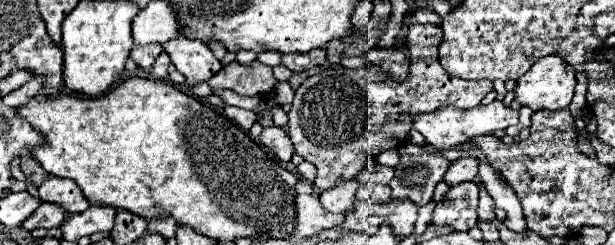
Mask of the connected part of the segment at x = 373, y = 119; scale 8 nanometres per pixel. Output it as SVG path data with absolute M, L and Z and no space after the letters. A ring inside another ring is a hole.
M413 24L409 26L409 34L407 34L407 50L409 50L409 60L411 60L411 72L409 72L409 80L407 82L393 82L387 80L385 74L381 72L379 66L369 66L369 68L359 68L359 70L349 70L349 68L329 68L323 70L315 76L309 76L295 92L291 110L289 110L289 138L295 146L295 152L301 154L307 162L317 166L317 178L315 178L315 186L321 190L333 188L337 184L337 180L351 180L355 178L367 164L373 164L375 158L383 152L391 148L391 140L395 144L401 144L411 126L411 116L415 114L425 114L425 112L433 112L441 106L457 106L457 108L473 108L477 104L481 104L481 100L493 90L493 82L491 80L475 80L475 82L465 82L465 80L457 80L453 76L449 76L441 64L439 64L439 56L437 56L437 48L441 42L441 26L437 24Z

